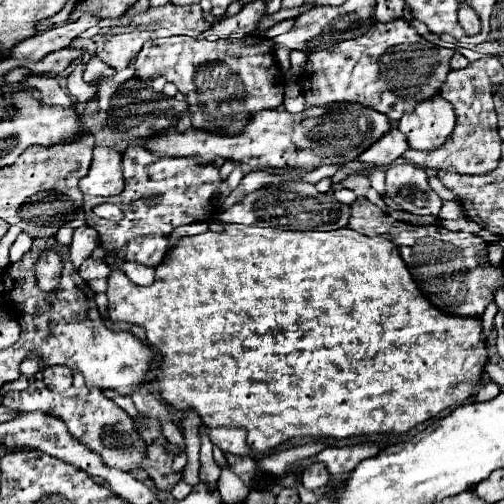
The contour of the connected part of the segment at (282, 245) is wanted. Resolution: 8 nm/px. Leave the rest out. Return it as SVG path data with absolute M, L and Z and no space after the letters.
M227 225L225 231L207 231L189 239L179 239L169 247L165 259L155 269L155 283L149 287L133 285L121 269L113 269L107 281L109 317L141 325L147 331L147 343L159 357L157 381L159 393L167 405L177 411L193 409L205 427L235 425L247 429L247 445L257 453L275 449L277 445L295 437L322 437L345 439L368 436L373 433L407 433L409 429L437 417L441 411L457 407L467 401L481 381L487 365L487 347L481 341L481 319L451 317L435 307L421 295L411 279L399 249L383 235L367 237L349 227L335 231L291 231L257 225Z

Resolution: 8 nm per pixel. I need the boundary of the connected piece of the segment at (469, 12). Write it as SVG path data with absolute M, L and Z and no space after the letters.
M461 5L459 21L461 21L461 27L465 29L467 35L477 35L481 31L481 21L477 19L475 11L471 7L467 7L467 5Z

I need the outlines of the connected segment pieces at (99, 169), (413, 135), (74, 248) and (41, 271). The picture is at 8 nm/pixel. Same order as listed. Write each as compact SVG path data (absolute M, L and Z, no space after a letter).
M95 147L89 175L81 179L79 189L85 195L113 197L123 191L123 185L121 153L109 147Z
M441 95L417 103L413 113L405 113L397 125L407 137L411 149L431 151L445 143L455 127L453 105Z
M83 225L79 229L75 229L75 235L73 235L73 243L71 243L71 263L75 267L79 267L91 253L93 249L97 247L97 231L89 225Z
M53 249L44 251L35 267L35 277L39 289L45 293L55 291L59 287L61 273L63 273L61 257Z

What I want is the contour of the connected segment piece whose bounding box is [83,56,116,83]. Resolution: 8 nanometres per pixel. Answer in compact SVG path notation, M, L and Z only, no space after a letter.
M93 56L86 66L86 70L83 73L83 79L87 83L91 83L98 77L111 78L115 73L115 69L102 62L97 56Z

